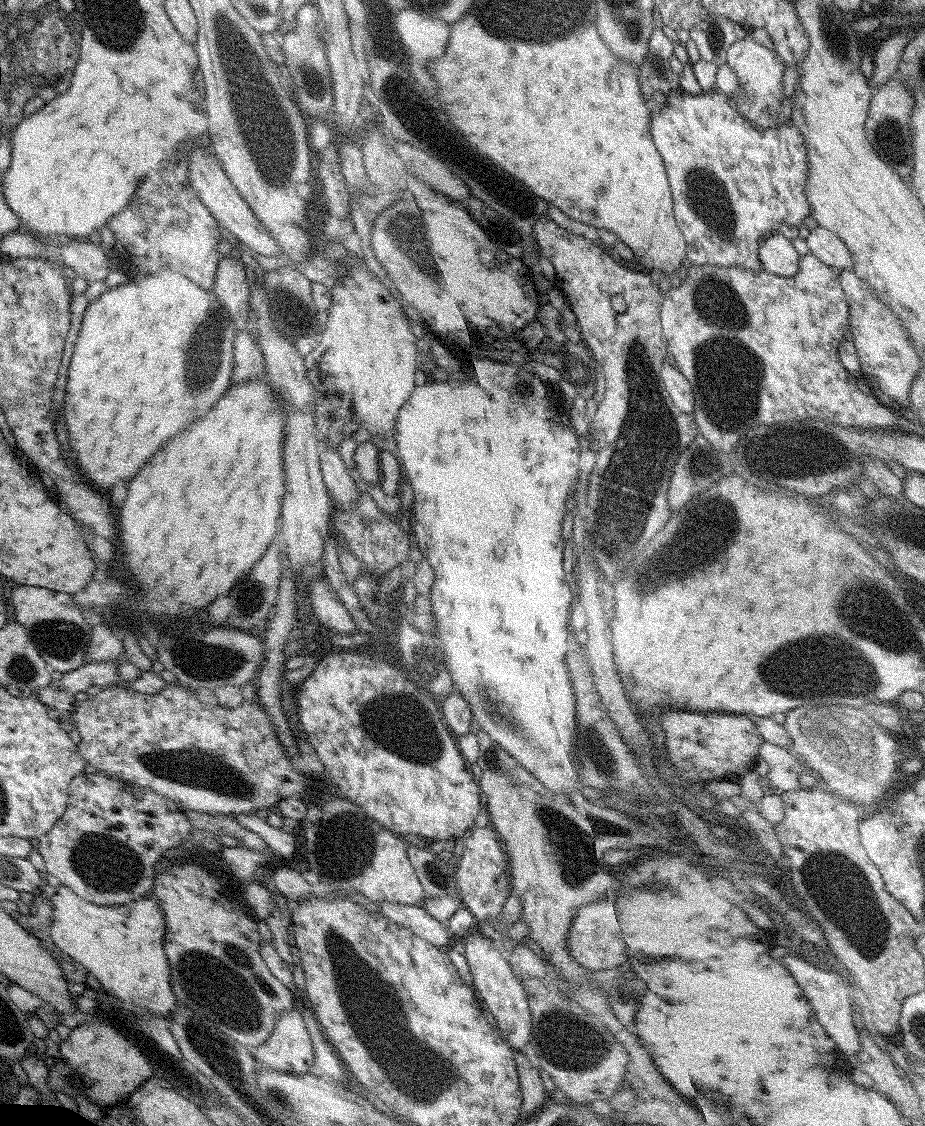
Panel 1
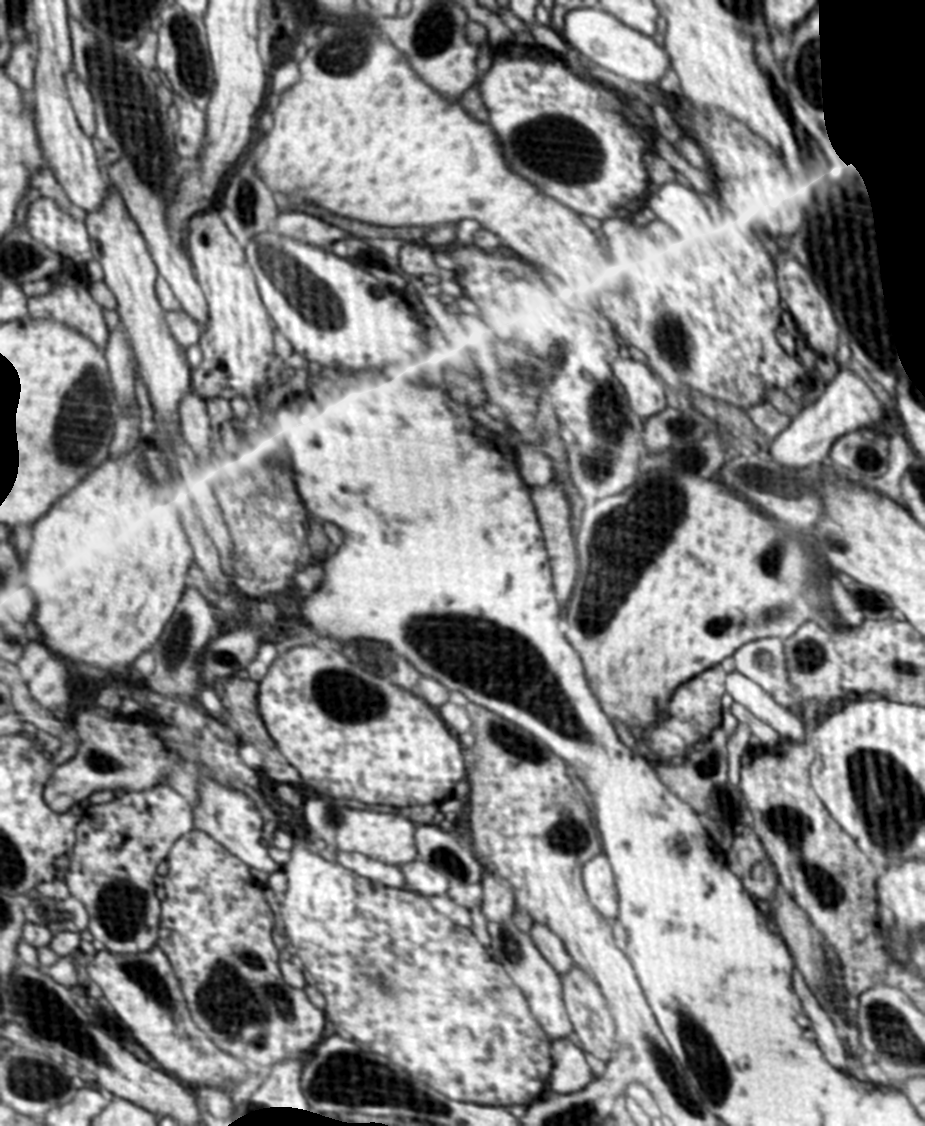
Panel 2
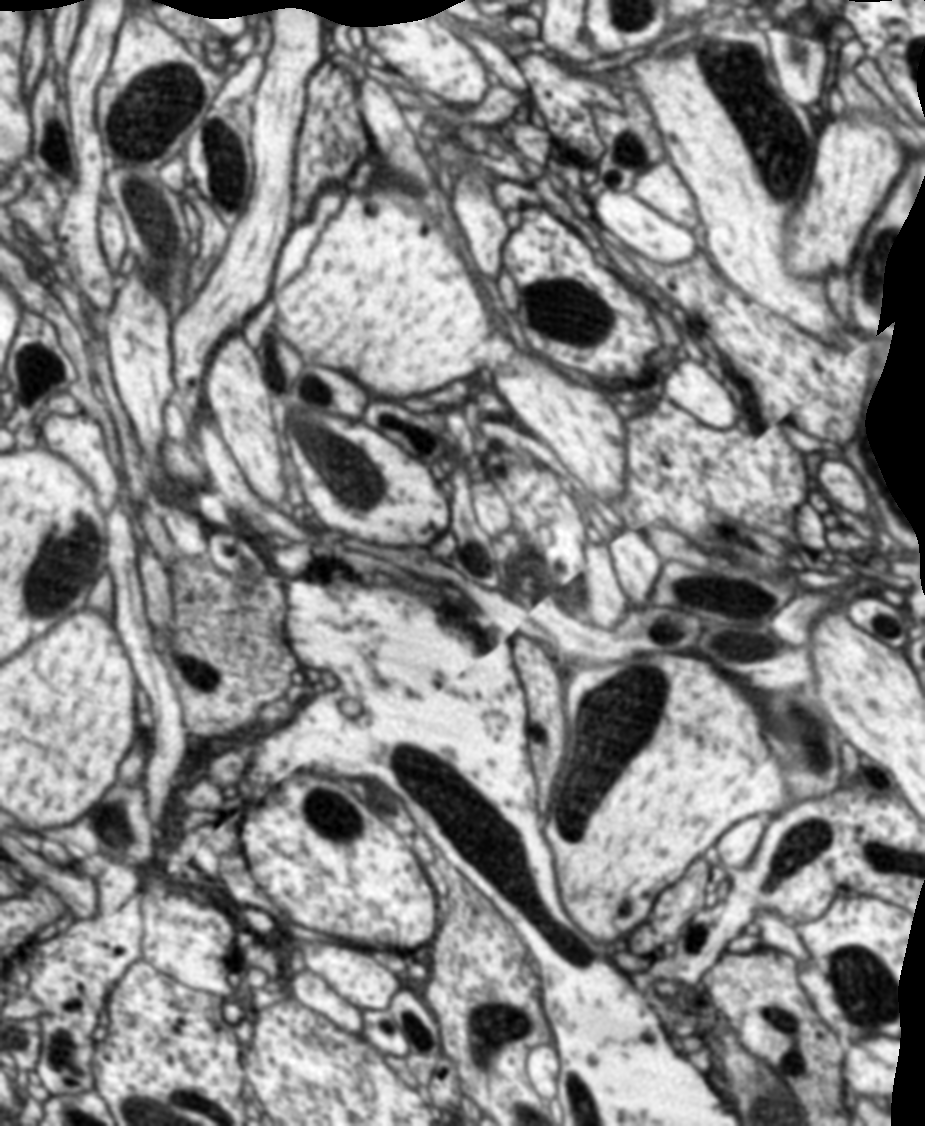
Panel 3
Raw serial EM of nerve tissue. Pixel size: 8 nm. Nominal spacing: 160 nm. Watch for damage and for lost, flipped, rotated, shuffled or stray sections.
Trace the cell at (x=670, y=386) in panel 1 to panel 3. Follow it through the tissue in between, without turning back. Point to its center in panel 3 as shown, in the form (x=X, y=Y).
(x=637, y=565)

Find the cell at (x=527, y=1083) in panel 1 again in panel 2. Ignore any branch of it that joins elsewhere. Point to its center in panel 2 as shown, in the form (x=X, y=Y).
(x=572, y=1072)

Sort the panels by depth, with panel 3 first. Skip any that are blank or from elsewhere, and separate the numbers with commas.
3, 2, 1

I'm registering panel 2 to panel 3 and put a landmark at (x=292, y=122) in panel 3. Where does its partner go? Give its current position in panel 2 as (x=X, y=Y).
(x=244, y=15)

